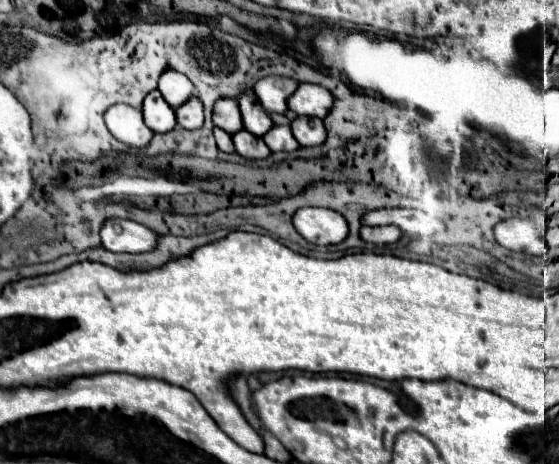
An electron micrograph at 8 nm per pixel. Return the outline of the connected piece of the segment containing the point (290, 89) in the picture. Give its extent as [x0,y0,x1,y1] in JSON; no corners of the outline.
[254,76,298,112]

